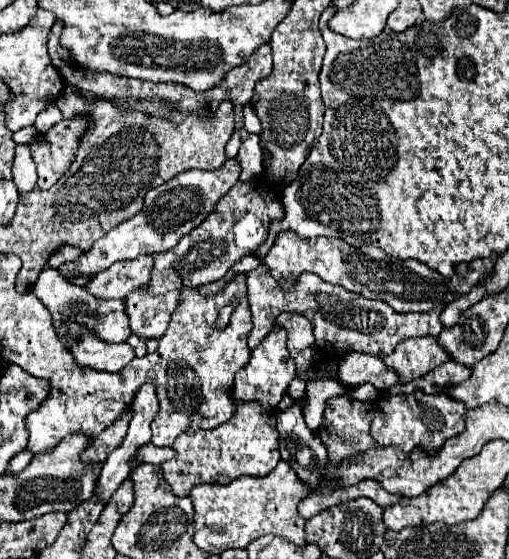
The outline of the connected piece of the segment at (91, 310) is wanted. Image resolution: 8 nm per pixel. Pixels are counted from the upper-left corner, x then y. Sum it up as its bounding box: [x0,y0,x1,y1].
[32,268,132,346]

